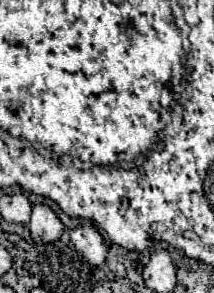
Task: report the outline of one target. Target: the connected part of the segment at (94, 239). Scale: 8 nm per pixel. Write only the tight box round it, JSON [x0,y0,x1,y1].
[71,224,107,268]

